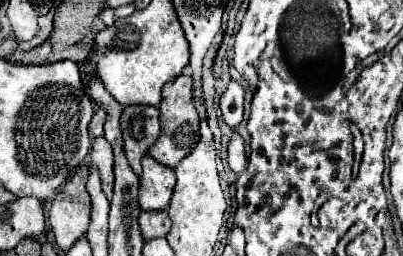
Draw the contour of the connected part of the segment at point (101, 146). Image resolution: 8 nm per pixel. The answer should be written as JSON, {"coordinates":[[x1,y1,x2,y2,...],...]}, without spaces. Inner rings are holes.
{"coordinates":[[104,136,92,140,92,166,100,170,102,176,102,190,112,198,112,188,114,188,114,158,112,158,112,148,104,140]]}

